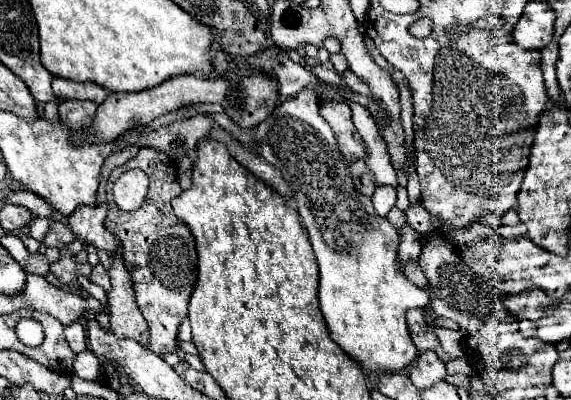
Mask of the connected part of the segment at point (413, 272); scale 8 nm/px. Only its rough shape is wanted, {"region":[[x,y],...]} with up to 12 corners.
{"region":[[416,261],[406,265],[406,277],[418,285],[428,287],[424,273]]}

